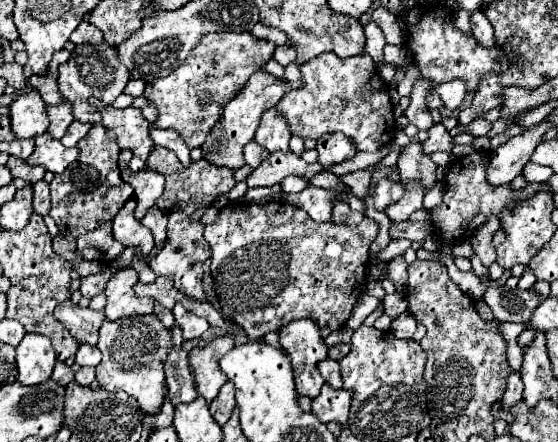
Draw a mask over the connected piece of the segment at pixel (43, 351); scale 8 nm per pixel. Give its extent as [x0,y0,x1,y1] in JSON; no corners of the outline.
[16,334,56,386]

